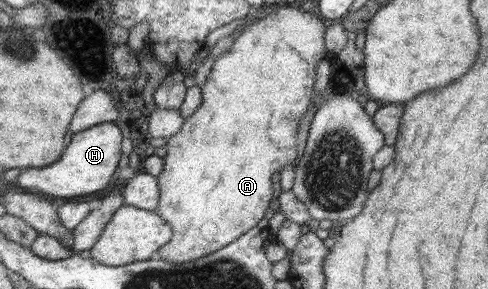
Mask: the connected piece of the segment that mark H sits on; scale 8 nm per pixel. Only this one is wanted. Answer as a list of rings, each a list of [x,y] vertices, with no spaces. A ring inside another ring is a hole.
[[[114,122],[101,123],[75,133],[60,163],[43,168],[30,168],[20,173],[16,182],[17,187],[30,193],[37,192],[51,199],[52,197],[80,197],[80,195],[99,193],[104,187],[108,187],[112,175],[117,173],[122,139],[124,137]]]

